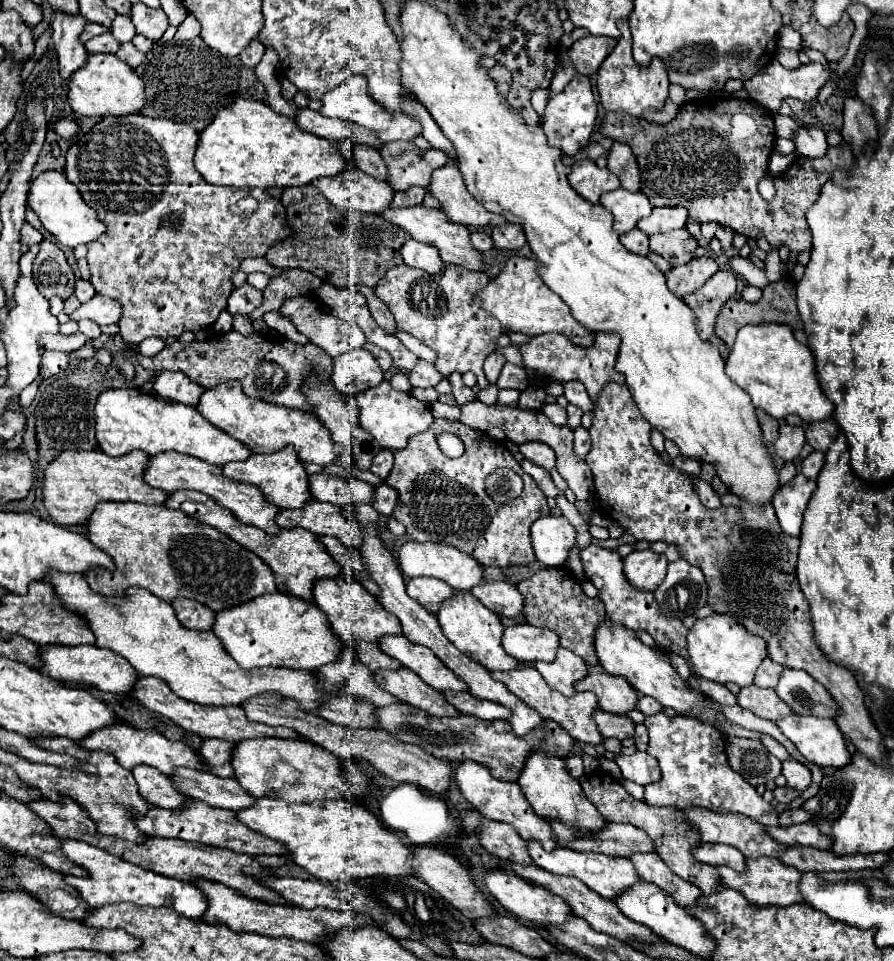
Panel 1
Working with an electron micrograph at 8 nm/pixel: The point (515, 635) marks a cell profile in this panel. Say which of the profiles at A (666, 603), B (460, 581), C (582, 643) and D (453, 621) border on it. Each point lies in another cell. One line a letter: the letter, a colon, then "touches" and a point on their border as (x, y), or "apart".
A: apart
B: apart
C: touches (546, 628)
D: touches (505, 650)

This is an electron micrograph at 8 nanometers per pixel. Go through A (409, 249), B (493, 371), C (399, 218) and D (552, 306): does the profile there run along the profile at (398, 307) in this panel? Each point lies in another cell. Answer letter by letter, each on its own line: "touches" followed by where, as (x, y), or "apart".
A: touches (424, 270)
B: touches (483, 369)
C: touches (464, 267)
D: touches (486, 310)

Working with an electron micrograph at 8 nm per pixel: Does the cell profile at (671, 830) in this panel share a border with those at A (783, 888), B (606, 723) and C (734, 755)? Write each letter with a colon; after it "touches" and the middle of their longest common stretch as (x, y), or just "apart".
A: touches (718, 876)
B: apart
C: apart

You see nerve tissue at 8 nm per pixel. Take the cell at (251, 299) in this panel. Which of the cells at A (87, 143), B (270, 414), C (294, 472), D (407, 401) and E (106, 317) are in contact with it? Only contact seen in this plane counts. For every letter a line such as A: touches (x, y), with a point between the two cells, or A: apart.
A: touches (229, 297)
B: apart
C: apart
D: apart
E: apart

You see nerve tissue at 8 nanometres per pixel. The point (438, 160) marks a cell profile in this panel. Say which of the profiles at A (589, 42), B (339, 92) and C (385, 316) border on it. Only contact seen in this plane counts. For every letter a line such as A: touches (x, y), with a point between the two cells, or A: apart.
A: apart
B: touches (397, 140)
C: apart

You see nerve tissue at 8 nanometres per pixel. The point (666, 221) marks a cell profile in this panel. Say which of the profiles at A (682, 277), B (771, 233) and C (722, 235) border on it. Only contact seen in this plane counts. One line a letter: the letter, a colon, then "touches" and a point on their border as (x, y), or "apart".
A: apart
B: touches (674, 206)
C: apart

